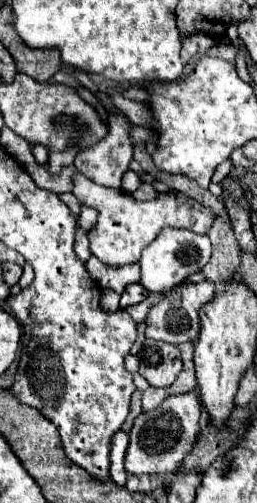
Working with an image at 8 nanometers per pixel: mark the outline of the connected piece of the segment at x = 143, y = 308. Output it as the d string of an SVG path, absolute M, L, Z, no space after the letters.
M150 293L142 303L132 305L132 307L128 307L126 311L130 313L130 317L132 317L136 323L144 323L144 319L146 319L146 315L148 315L148 309L150 309L156 301L160 301L162 297L164 297L164 293Z

